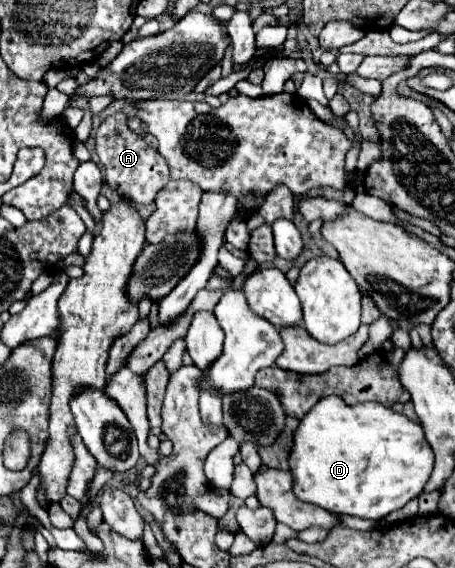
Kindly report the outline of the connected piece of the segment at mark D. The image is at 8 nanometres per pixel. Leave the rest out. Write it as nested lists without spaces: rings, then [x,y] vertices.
[[[321,398],[299,422],[289,452],[289,470],[293,474],[295,496],[303,502],[323,506],[333,514],[349,514],[365,520],[381,520],[393,510],[403,508],[411,498],[419,496],[433,470],[433,450],[423,430],[403,414],[379,402],[363,402],[355,406],[343,404],[341,398]]]

